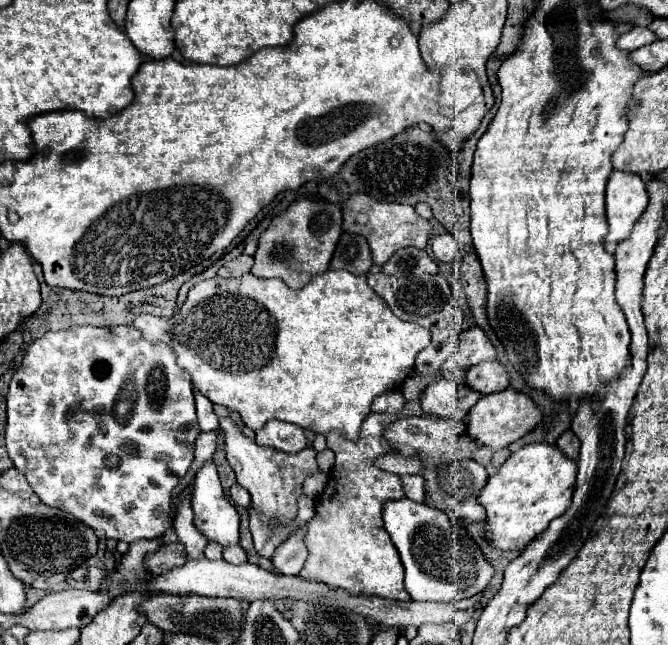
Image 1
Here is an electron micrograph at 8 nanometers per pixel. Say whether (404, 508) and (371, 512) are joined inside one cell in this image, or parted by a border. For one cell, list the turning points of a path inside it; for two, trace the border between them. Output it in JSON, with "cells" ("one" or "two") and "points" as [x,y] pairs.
{"cells":"two","points":[[405,497],[397,500],[388,500],[382,508],[382,514],[385,529],[388,531],[396,550],[398,550],[405,568],[404,584],[406,588]]}

